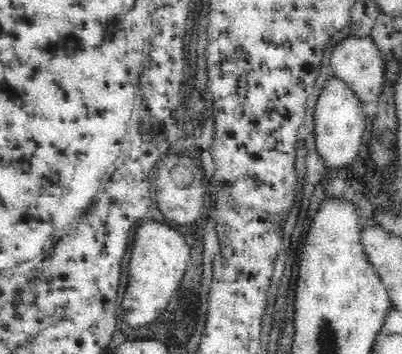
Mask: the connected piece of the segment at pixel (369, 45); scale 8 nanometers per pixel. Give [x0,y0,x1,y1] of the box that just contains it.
[329,36,385,120]

